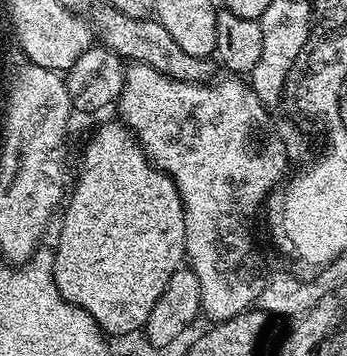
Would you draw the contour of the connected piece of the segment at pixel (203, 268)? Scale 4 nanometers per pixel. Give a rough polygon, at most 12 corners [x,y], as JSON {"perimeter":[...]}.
{"perimeter":[[125,67],[117,117],[173,180],[215,323],[266,290],[252,228],[286,178],[268,107]]}

